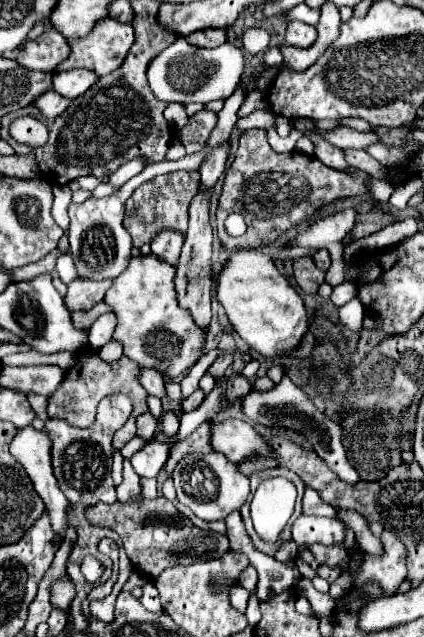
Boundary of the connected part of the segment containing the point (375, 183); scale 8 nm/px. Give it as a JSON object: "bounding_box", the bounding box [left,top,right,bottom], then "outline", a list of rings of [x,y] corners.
{"bounding_box":[368,176,394,204],"outline":[[[368,176],[368,188],[370,188],[370,196],[372,196],[376,202],[380,202],[380,204],[388,202],[390,194],[394,192],[394,188],[392,188],[390,182],[378,180],[378,178],[372,178],[372,176]]]}

